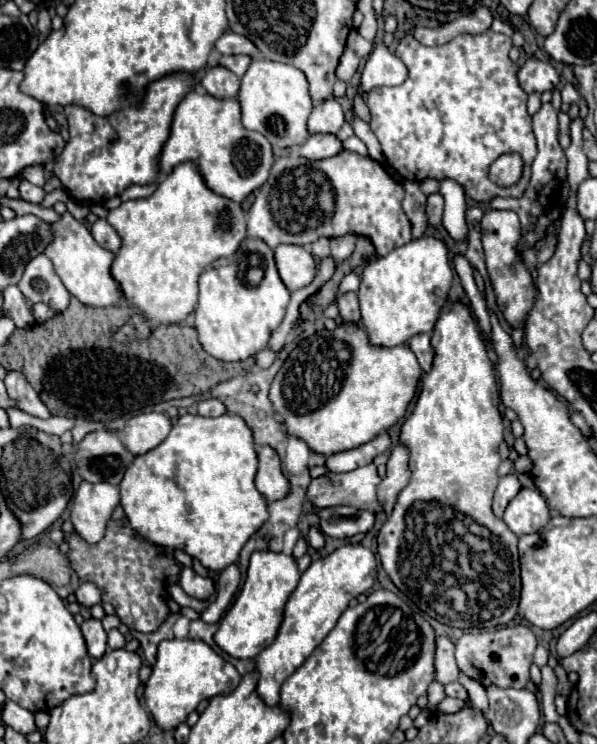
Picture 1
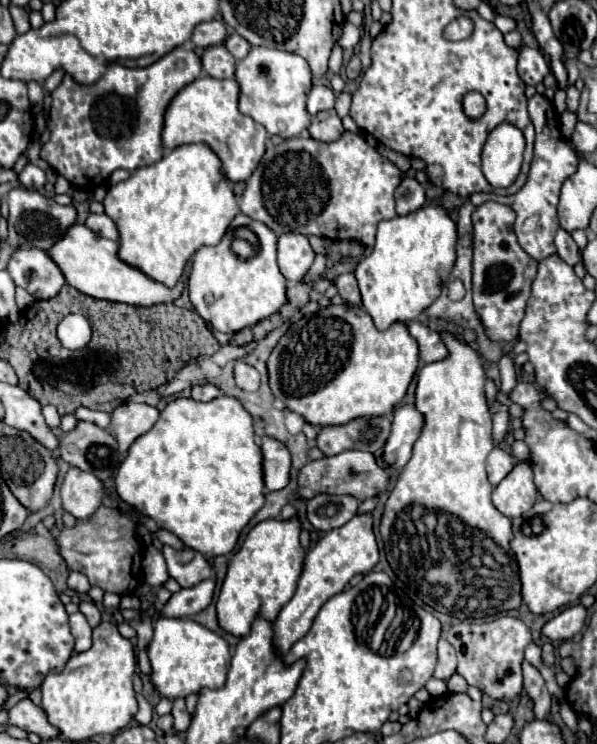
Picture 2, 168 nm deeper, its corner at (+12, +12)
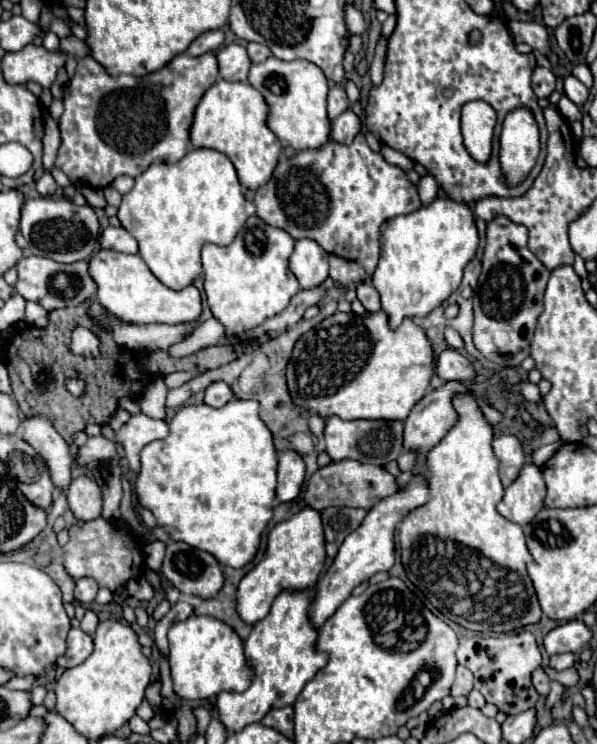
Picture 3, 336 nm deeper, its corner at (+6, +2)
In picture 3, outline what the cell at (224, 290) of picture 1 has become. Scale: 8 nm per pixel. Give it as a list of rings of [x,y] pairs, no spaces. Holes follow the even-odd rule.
[[[250,216],[232,244],[220,248],[206,244],[202,248],[204,292],[214,318],[226,328],[226,336],[240,336],[266,318],[280,314],[290,298],[300,290],[298,280],[288,270],[288,258],[294,250],[294,240],[274,226],[266,226],[260,218]]]

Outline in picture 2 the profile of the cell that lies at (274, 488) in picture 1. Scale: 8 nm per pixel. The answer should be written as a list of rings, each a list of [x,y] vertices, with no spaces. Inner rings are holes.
[[[262,438],[260,440],[262,456],[264,456],[264,484],[268,490],[280,490],[290,480],[290,452],[288,448],[274,440],[274,438]]]

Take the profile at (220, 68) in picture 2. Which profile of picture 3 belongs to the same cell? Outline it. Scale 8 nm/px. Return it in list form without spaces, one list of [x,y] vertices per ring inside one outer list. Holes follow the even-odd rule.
[[[228,44],[216,54],[220,76],[228,82],[246,82],[248,70],[252,66],[246,48],[242,44]]]

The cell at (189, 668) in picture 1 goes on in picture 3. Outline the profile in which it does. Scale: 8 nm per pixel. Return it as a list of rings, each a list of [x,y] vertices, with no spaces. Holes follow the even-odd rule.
[[[192,614],[168,632],[168,660],[174,692],[182,700],[208,700],[220,692],[244,692],[250,686],[252,672],[246,666],[244,646],[238,634],[224,622]]]

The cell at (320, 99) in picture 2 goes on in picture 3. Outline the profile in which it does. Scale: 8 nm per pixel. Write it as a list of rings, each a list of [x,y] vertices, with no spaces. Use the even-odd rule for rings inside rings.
[[[334,86],[330,92],[328,92],[328,118],[334,120],[336,116],[340,116],[348,106],[348,100],[346,100],[346,92],[342,86]]]

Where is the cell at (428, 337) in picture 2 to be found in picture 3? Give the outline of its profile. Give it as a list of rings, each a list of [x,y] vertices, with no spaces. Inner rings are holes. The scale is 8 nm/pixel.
[[[448,348],[436,356],[436,374],[444,380],[454,380],[454,382],[476,382],[474,370],[464,354],[460,354],[454,348]]]

